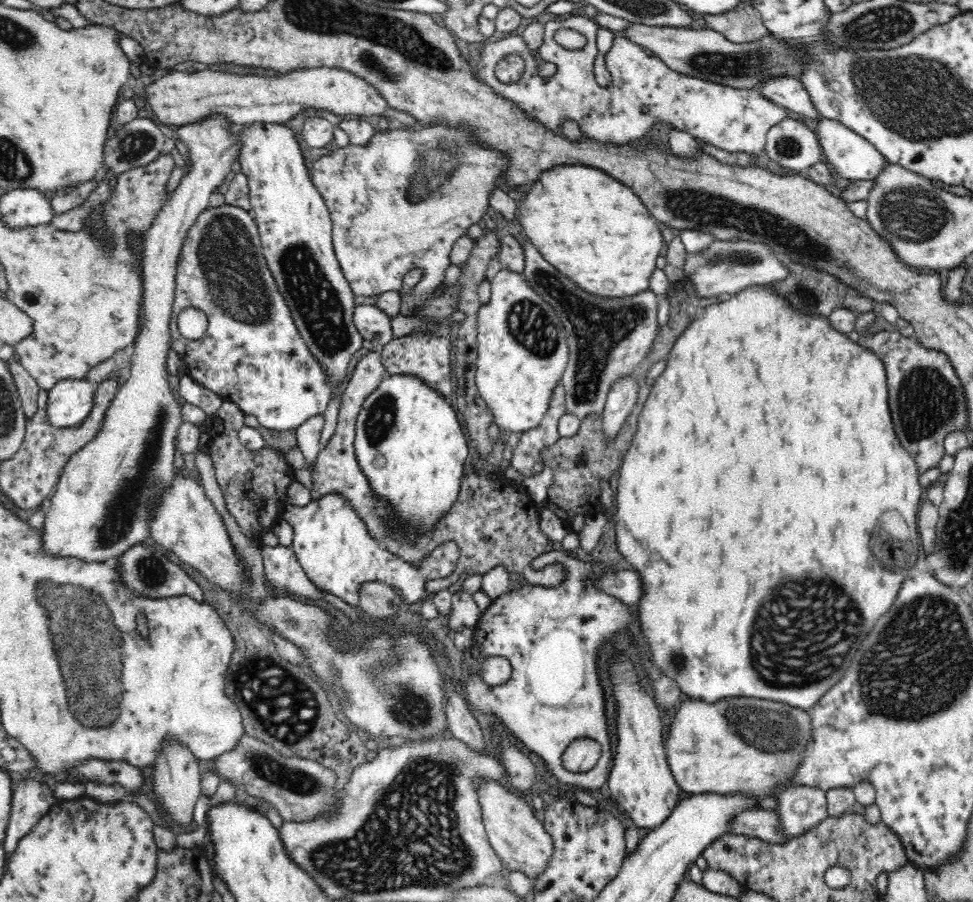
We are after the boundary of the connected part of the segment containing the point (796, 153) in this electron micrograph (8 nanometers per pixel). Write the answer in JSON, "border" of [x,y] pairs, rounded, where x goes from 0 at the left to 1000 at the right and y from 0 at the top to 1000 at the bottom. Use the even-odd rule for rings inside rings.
{"border":[[[814,131],[798,136],[788,146],[787,171],[804,186],[829,193],[840,180],[847,178],[840,149],[830,139]]]}

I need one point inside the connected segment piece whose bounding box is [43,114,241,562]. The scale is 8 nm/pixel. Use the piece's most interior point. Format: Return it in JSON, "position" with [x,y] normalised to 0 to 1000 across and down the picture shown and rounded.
{"position":[102,563]}

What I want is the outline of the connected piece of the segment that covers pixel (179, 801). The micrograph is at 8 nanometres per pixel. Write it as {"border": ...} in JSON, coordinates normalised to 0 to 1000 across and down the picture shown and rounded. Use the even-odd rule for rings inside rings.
{"border":[[[179,822],[168,829],[160,845],[155,849],[156,869],[158,869],[158,878],[164,887],[164,891],[183,914],[190,917],[199,912],[197,905],[199,892],[207,880],[206,851],[203,851],[201,843],[202,840],[197,837],[197,833],[193,831],[193,828]]]}

